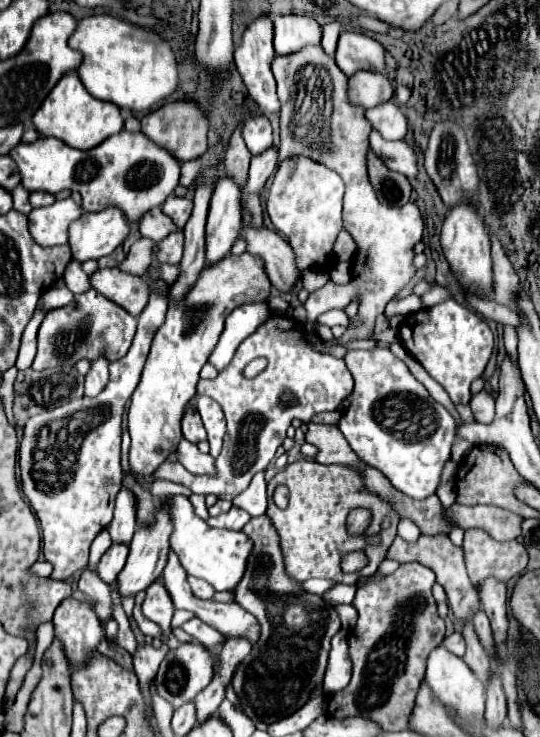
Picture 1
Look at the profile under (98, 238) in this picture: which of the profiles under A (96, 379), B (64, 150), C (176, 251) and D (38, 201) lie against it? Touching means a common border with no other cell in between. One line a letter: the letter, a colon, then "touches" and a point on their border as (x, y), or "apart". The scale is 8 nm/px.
A: apart
B: touches (114, 206)
C: apart
D: apart

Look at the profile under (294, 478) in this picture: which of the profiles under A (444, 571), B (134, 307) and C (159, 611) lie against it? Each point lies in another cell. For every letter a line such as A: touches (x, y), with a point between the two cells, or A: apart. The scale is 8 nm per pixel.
A: touches (389, 546)
B: apart
C: apart

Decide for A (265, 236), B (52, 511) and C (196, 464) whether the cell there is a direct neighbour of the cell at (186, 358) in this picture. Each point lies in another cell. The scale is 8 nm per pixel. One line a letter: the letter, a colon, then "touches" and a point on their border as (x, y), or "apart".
A: touches (262, 266)
B: touches (149, 349)
C: touches (177, 444)

